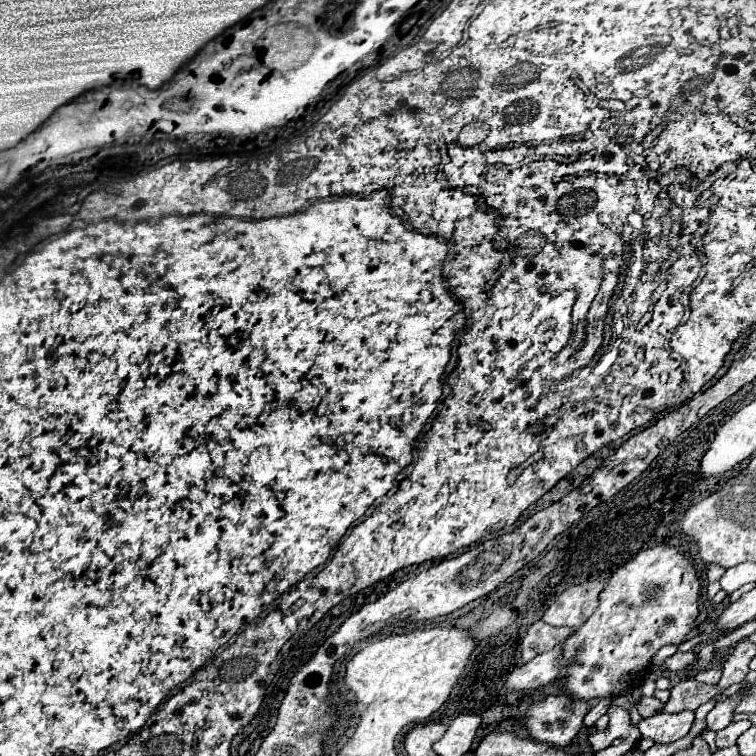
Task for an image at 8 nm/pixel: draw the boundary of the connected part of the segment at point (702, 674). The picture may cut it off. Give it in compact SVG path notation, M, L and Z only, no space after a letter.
M703 669L703 671L699 671L699 673L695 675L697 681L701 681L701 683L711 683L711 685L717 685L719 677L721 677L721 671L719 671L719 669Z

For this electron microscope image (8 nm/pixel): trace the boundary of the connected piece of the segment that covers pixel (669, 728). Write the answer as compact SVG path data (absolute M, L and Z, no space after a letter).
M693 711L681 713L657 713L653 717L641 719L637 729L641 731L643 739L651 739L655 743L673 743L683 739L695 721Z

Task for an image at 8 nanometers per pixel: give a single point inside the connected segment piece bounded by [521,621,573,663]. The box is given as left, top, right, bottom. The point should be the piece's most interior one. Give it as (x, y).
(541, 637)

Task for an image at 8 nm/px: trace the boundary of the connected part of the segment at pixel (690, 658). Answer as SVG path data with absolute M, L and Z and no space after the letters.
M693 651L675 653L671 659L665 661L665 667L667 667L669 671L685 671L685 669L697 665L697 661L699 661L699 659L697 659L697 655L695 655Z

